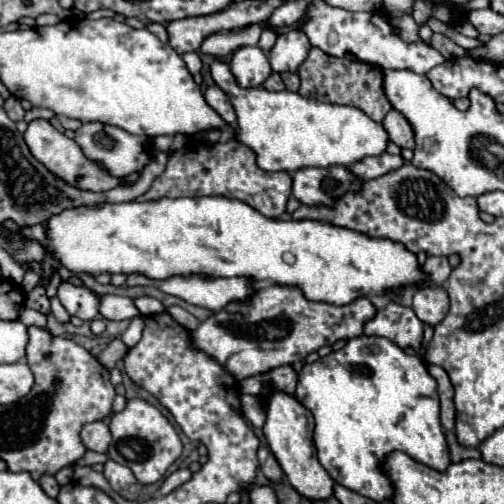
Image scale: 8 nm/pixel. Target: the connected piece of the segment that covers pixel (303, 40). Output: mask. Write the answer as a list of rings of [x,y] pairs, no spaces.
[[[289,32],[277,36],[275,46],[269,50],[269,62],[275,72],[297,72],[299,64],[307,58],[311,44],[303,32]]]

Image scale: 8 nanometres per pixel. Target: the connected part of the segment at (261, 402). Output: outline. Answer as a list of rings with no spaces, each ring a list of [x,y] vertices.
[[[243,394],[241,396],[241,404],[243,404],[243,416],[245,420],[249,420],[253,426],[261,428],[267,420],[267,404],[263,396],[251,396],[251,394]]]

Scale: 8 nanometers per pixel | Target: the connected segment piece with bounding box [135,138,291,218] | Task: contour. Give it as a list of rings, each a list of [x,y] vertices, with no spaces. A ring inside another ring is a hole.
[[[239,140],[219,142],[205,146],[203,142],[191,142],[185,148],[171,152],[167,168],[153,180],[153,186],[135,202],[159,200],[159,198],[183,198],[183,196],[225,196],[235,198],[267,218],[281,218],[285,214],[287,200],[291,196],[291,176],[287,172],[265,172],[257,166],[257,156]]]

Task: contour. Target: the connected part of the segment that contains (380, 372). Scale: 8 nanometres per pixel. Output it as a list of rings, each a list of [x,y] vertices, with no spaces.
[[[357,336],[341,350],[331,352],[313,364],[305,364],[299,372],[295,394],[315,418],[313,440],[321,466],[335,482],[365,498],[375,502],[389,502],[389,498],[393,498],[395,488],[389,484],[383,464],[387,454],[395,450],[405,452],[413,460],[435,470],[447,470],[451,466],[447,440],[443,426],[439,424],[439,396],[435,380],[431,380],[427,366],[417,354],[405,354],[397,344],[391,344],[391,340],[383,340],[379,336]]]

